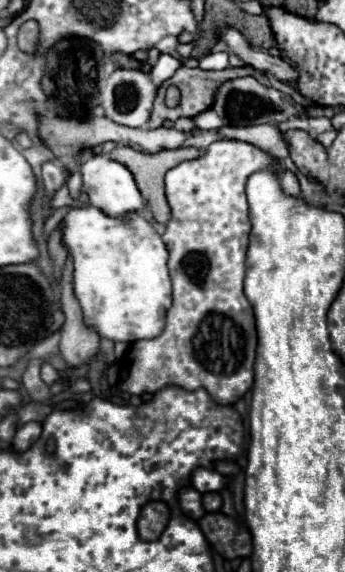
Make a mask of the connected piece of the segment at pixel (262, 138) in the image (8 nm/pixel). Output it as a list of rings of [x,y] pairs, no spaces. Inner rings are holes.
[[[261,124],[261,126],[247,126],[247,128],[231,128],[231,126],[223,126],[219,130],[225,138],[233,138],[233,140],[243,140],[249,142],[261,150],[265,150],[269,156],[277,158],[277,160],[285,160],[287,158],[287,146],[281,138],[281,132],[271,126],[271,124]]]

